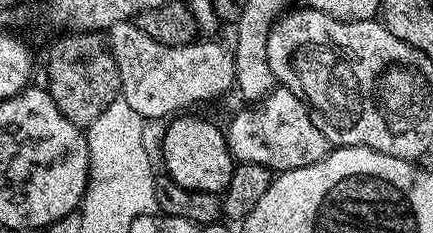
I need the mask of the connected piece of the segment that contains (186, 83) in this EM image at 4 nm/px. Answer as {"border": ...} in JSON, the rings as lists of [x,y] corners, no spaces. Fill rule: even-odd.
{"border":[[[132,21],[116,23],[113,27],[107,28],[106,42],[118,65],[120,94],[126,101],[126,105],[130,105],[130,109],[138,112],[145,121],[164,118],[167,120],[185,109],[195,108],[192,106],[202,102],[203,99],[216,99],[237,86],[234,54],[229,48],[227,51],[220,43],[193,41],[173,47],[162,45],[162,41],[154,41],[154,37],[146,37],[146,33],[142,33],[142,29],[138,29]]]}

